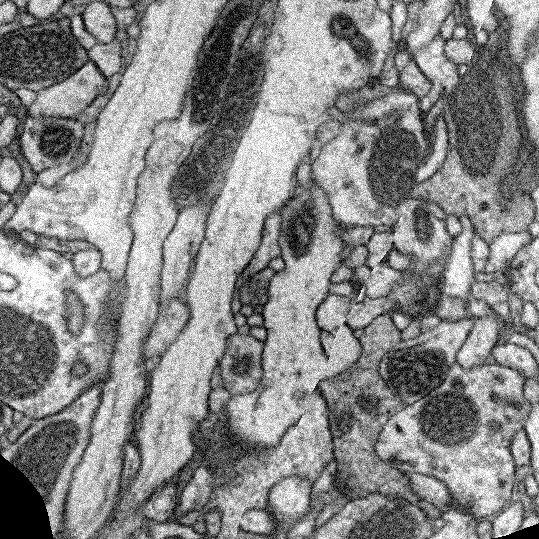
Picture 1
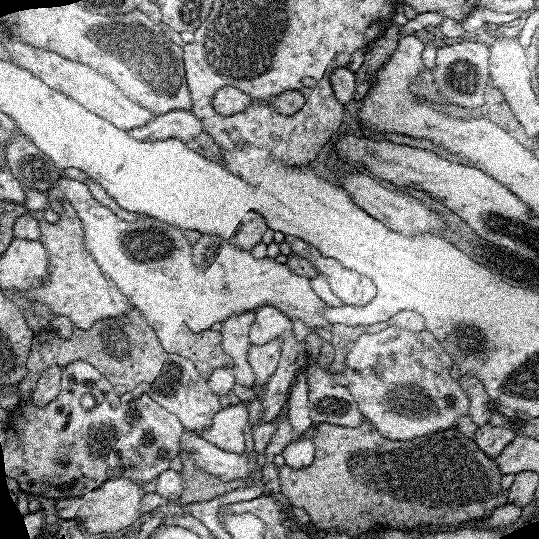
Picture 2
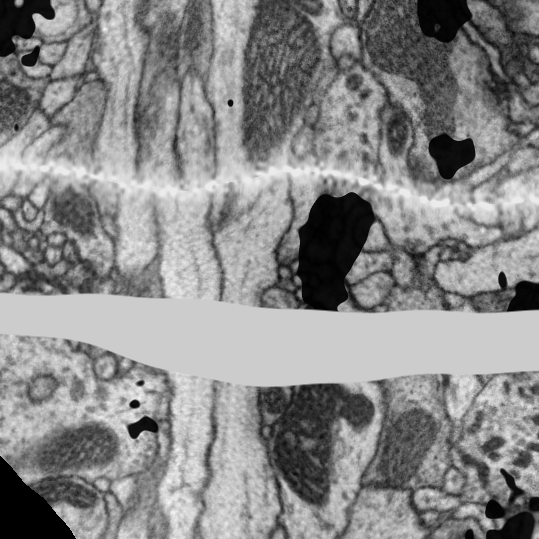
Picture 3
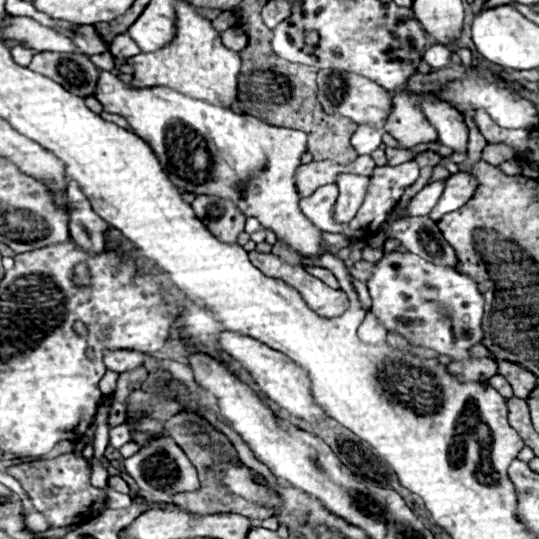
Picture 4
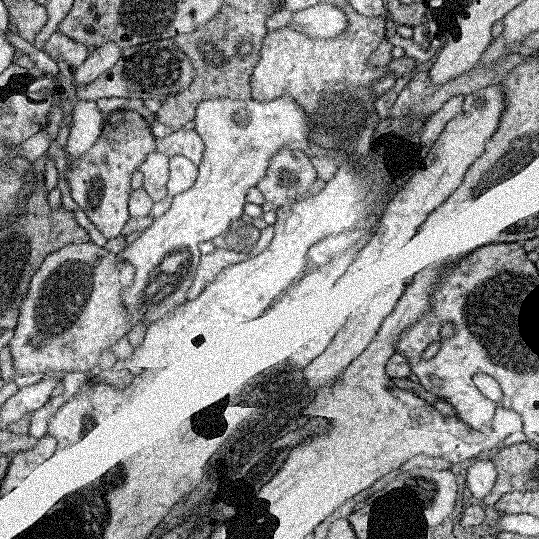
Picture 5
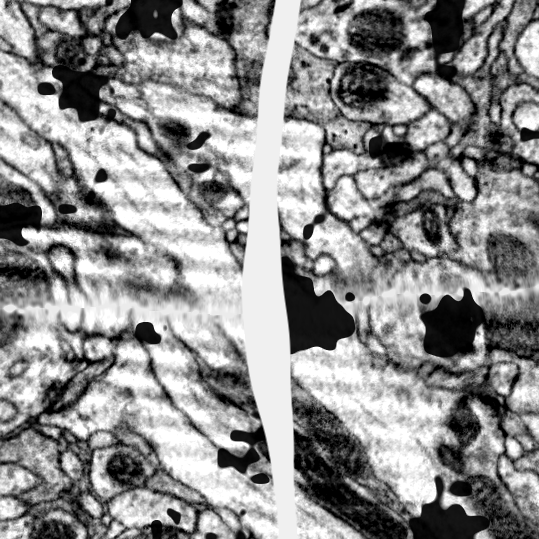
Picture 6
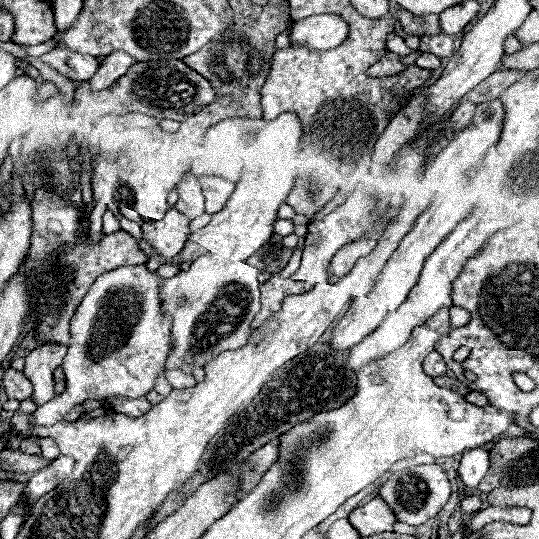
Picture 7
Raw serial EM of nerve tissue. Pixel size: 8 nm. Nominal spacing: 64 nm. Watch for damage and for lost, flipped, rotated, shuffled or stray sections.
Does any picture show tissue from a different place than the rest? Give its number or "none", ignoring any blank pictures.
none

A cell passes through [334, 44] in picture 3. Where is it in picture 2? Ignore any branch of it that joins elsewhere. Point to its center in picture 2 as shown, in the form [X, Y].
[481, 409]

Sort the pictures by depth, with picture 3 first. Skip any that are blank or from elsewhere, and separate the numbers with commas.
3, 4, 2, 6, 1, 5, 7

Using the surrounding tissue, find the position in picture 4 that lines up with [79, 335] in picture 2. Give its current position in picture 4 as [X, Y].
[247, 54]

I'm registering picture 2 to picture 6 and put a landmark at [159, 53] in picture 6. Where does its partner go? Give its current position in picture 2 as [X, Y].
[65, 258]

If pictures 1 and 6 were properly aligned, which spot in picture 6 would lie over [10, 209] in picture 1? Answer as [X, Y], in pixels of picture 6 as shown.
[57, 431]

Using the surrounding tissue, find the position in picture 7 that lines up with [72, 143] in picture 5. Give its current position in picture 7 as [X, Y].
[103, 153]

